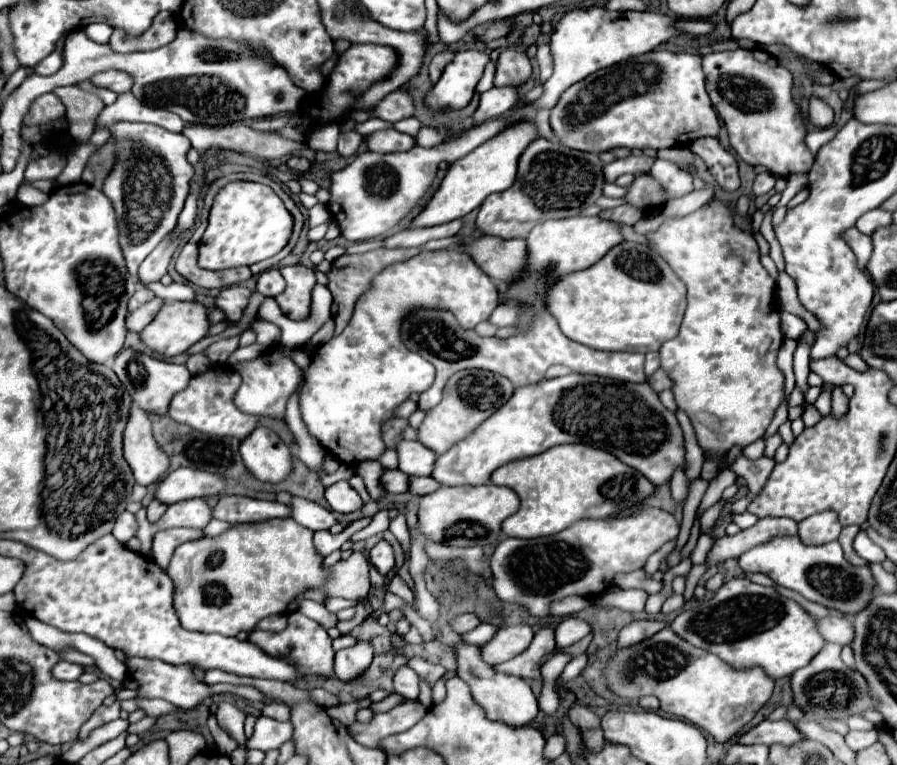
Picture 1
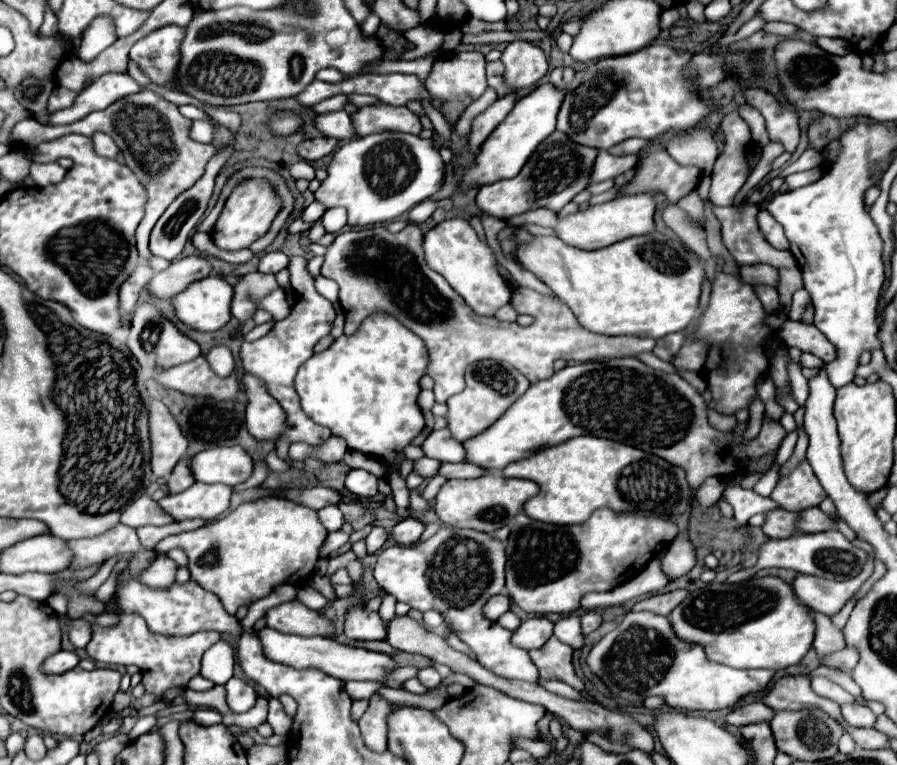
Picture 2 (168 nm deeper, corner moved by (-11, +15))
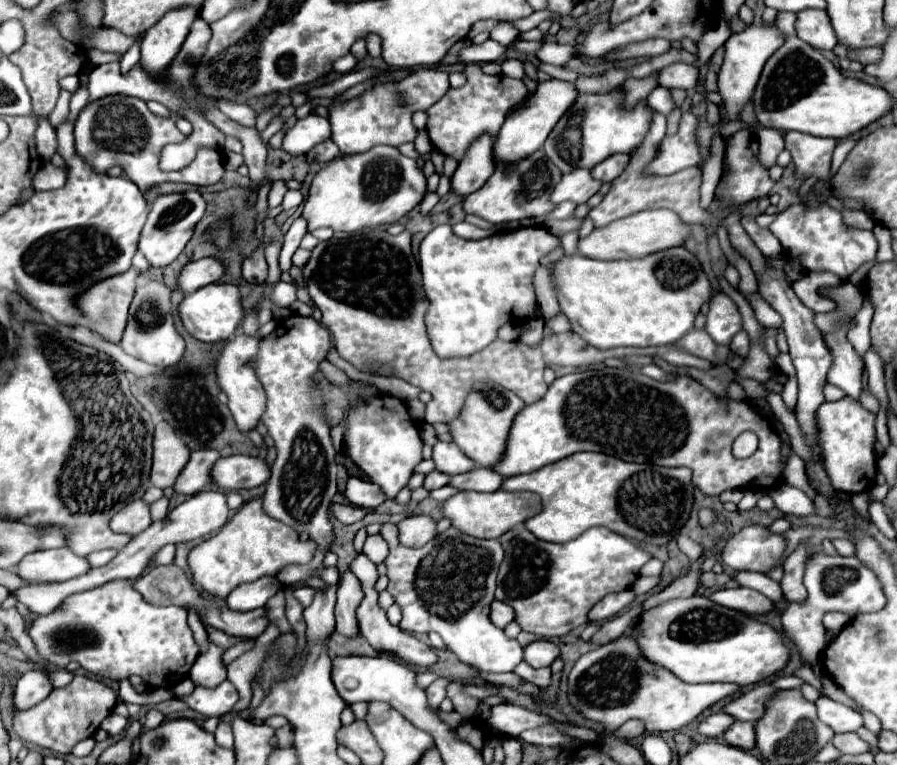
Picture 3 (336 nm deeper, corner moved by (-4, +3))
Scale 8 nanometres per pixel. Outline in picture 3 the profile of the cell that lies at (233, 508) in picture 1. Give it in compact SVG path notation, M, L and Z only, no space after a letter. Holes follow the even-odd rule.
M331 504L331 514L343 524L353 524L353 522L361 520L367 514L367 510L361 510L355 506L345 506L345 504Z

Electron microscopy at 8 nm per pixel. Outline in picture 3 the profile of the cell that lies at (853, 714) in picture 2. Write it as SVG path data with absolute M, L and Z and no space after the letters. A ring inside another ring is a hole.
M821 696L817 702L817 714L819 714L819 720L825 722L827 726L833 728L833 732L837 734L843 734L843 732L857 732L861 726L863 726L863 718L859 712L855 712L853 708L845 706L845 704L839 704L831 698L825 698Z

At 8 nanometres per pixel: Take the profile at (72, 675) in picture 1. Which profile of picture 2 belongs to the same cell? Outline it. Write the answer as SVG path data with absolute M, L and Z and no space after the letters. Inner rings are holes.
M56 652L52 656L48 656L44 662L42 662L42 672L44 674L64 674L72 668L76 668L76 664L80 662L80 658L76 656L76 652Z

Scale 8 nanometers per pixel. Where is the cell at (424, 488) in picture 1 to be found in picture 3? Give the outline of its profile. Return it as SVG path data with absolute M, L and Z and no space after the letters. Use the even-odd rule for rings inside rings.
M475 468L467 474L457 474L451 478L449 486L457 490L475 490L475 492L495 492L503 482L503 476L491 468Z

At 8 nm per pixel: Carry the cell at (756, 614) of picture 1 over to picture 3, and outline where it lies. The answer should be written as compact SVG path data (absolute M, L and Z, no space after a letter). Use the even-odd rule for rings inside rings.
M691 596L685 600L669 600L645 612L645 632L639 634L639 646L647 660L663 664L681 680L699 684L715 682L715 678L751 678L751 680L721 680L739 686L759 684L765 678L781 672L789 662L789 648L781 634L759 622L747 612L725 608L707 596Z

